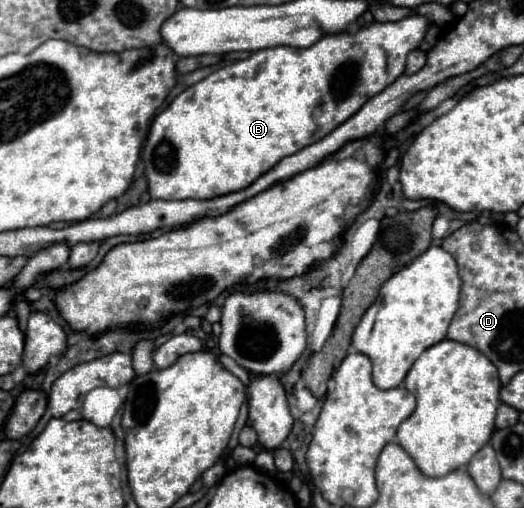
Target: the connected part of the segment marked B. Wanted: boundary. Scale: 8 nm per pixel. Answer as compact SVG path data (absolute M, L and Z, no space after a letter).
M408 16L404 20L398 22L374 22L366 28L362 28L356 34L328 34L324 38L320 38L314 46L310 48L292 48L292 46L276 46L276 48L268 48L268 50L258 50L252 53L250 58L240 60L220 68L216 72L212 72L208 78L200 80L198 84L190 86L188 90L184 90L180 96L174 98L174 102L162 110L152 126L150 126L150 134L148 140L144 142L142 148L142 160L144 160L144 172L146 172L146 180L148 180L148 192L154 200L186 200L186 198L194 198L194 200L210 200L210 198L218 198L224 194L232 194L232 192L240 192L244 188L248 188L252 182L256 182L262 174L266 174L268 170L272 170L282 158L292 156L296 152L300 152L302 148L318 142L320 138L324 138L326 134L330 134L334 128L338 128L340 124L344 124L350 116L354 116L372 96L380 94L382 90L386 90L392 82L396 82L398 76L404 74L404 66L406 66L406 56L410 50L416 50L418 44L422 42L424 34L426 34L426 18L424 16Z

